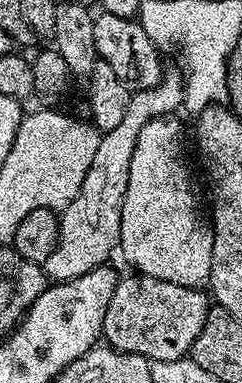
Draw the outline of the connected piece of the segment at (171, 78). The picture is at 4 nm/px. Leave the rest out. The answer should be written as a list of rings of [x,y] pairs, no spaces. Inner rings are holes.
[[[169,70],[158,85],[145,91],[137,90],[128,100],[126,117],[122,117],[122,122],[115,129],[101,134],[94,161],[90,161],[90,169],[82,181],[80,191],[59,216],[56,247],[42,264],[42,270],[49,280],[65,283],[74,277],[82,277],[82,273],[90,273],[90,269],[105,266],[112,250],[117,250],[122,201],[126,197],[130,157],[134,157],[138,133],[142,133],[142,125],[151,119],[171,116],[176,110],[179,112],[184,102],[184,81],[181,72],[176,71]]]

